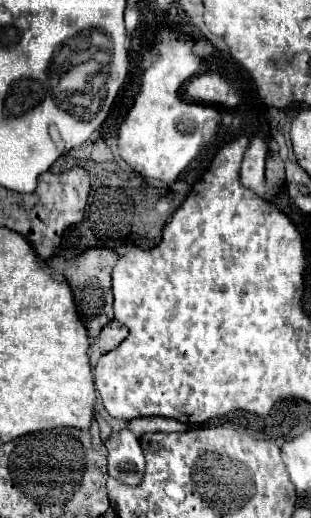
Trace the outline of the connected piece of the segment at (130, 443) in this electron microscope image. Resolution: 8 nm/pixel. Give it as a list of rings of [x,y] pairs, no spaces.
[[[119,430],[107,438],[105,446],[109,450],[109,476],[127,486],[139,486],[145,476],[145,456],[137,436],[129,430]]]

